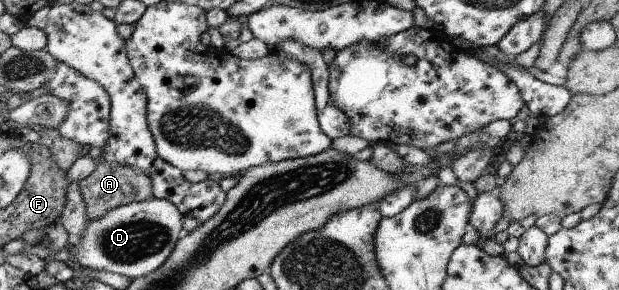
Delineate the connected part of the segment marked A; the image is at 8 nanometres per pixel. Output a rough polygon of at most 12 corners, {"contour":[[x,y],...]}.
{"contour":[[113,159],[77,183],[86,219],[152,197],[145,173]]}

